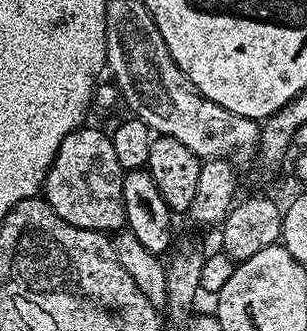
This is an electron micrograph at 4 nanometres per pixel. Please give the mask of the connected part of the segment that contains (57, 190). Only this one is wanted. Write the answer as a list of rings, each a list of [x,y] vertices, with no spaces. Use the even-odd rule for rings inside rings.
[[[89,127],[77,128],[63,138],[45,179],[43,199],[59,218],[63,218],[63,222],[71,222],[71,226],[113,234],[126,227],[123,206],[125,172],[115,155],[112,135],[105,133],[104,136],[99,129]]]

